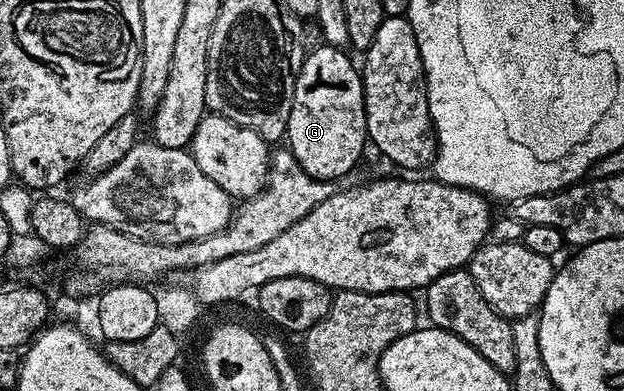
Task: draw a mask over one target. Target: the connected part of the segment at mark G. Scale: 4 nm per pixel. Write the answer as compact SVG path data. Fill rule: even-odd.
M323 43L322 48L314 48L306 56L306 61L300 64L294 77L294 97L292 110L288 114L285 143L288 151L300 162L307 174L317 180L338 182L341 176L346 176L358 164L362 151L368 148L366 134L366 103L362 93L362 73L357 63L350 61L351 53L341 47Z

